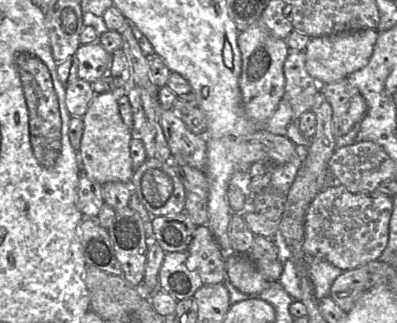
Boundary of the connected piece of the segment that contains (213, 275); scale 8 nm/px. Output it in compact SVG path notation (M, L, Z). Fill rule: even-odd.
M207 225L196 228L187 253L188 268L199 273L204 285L223 283L226 278L224 252Z

